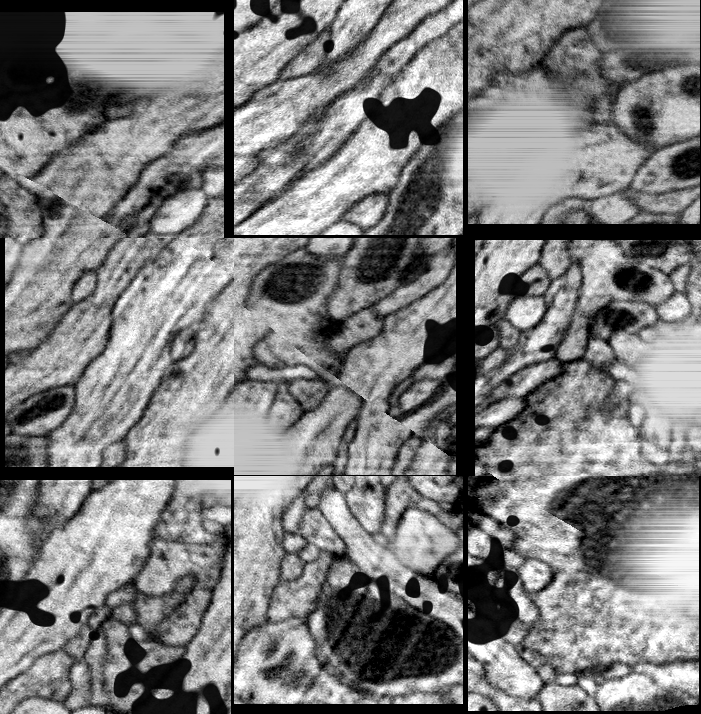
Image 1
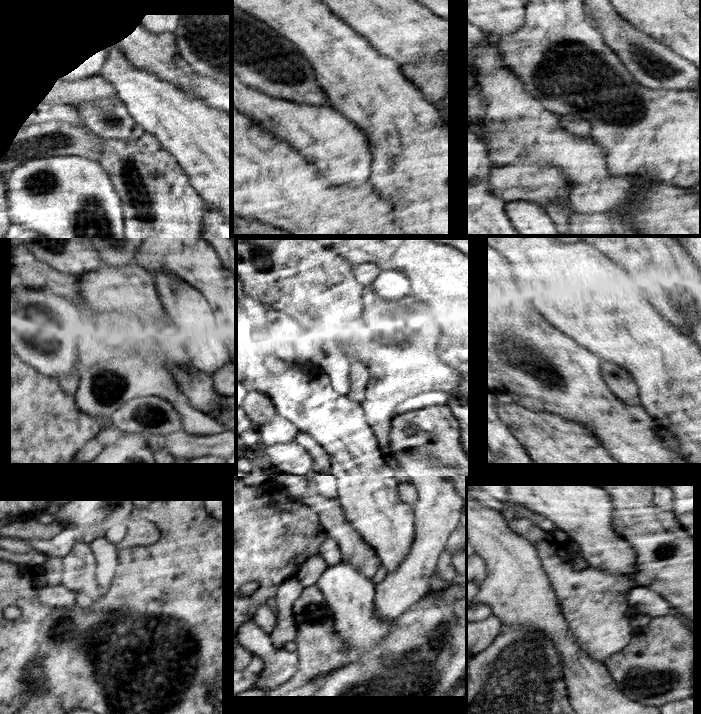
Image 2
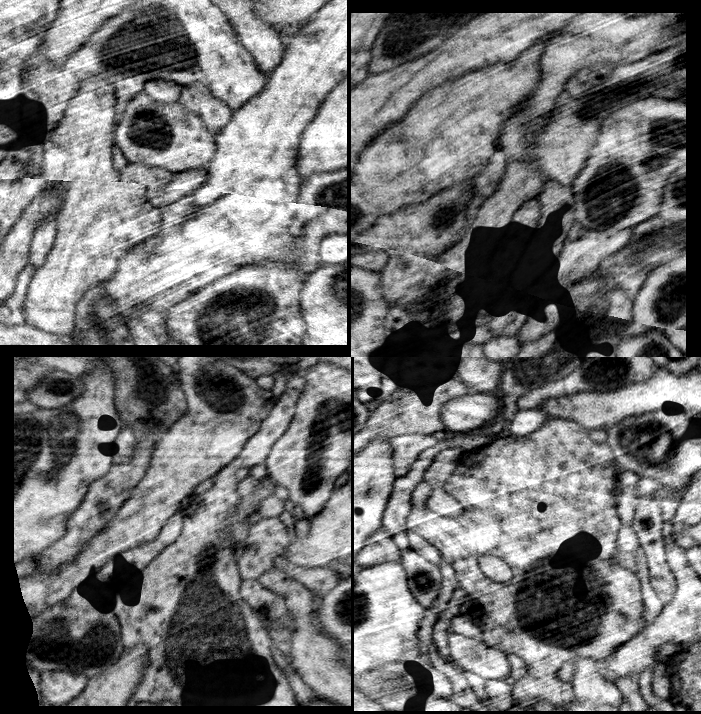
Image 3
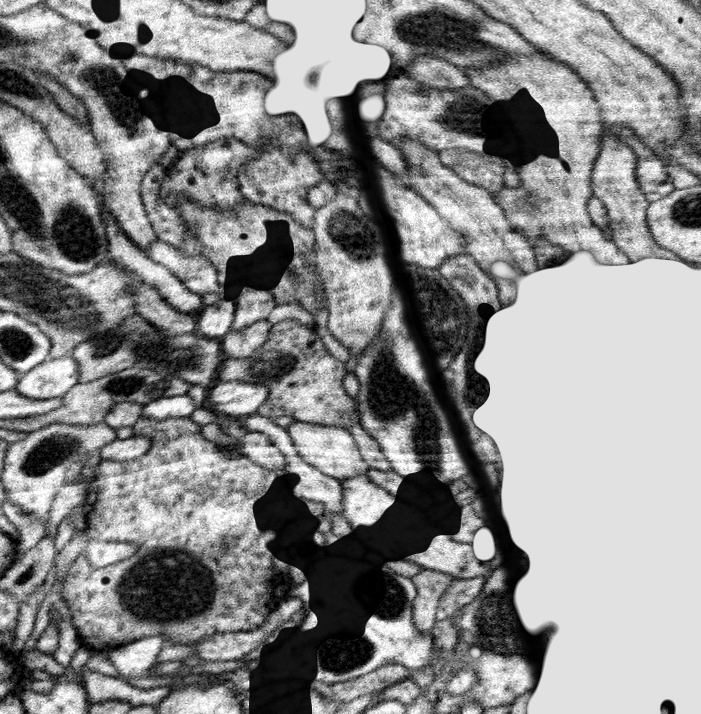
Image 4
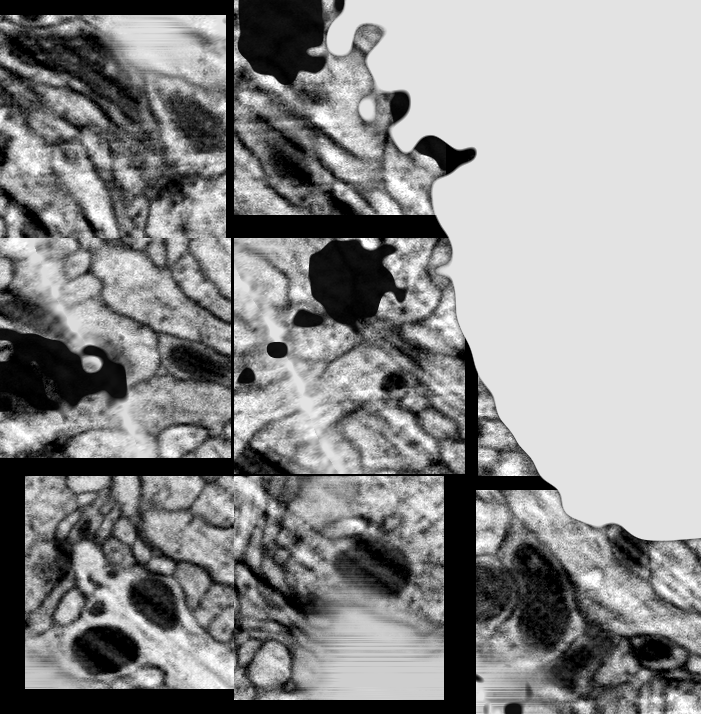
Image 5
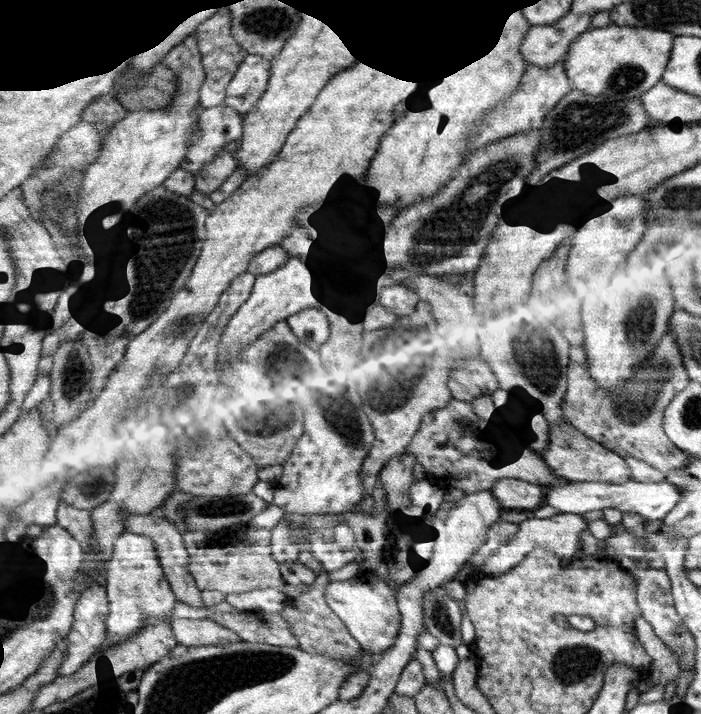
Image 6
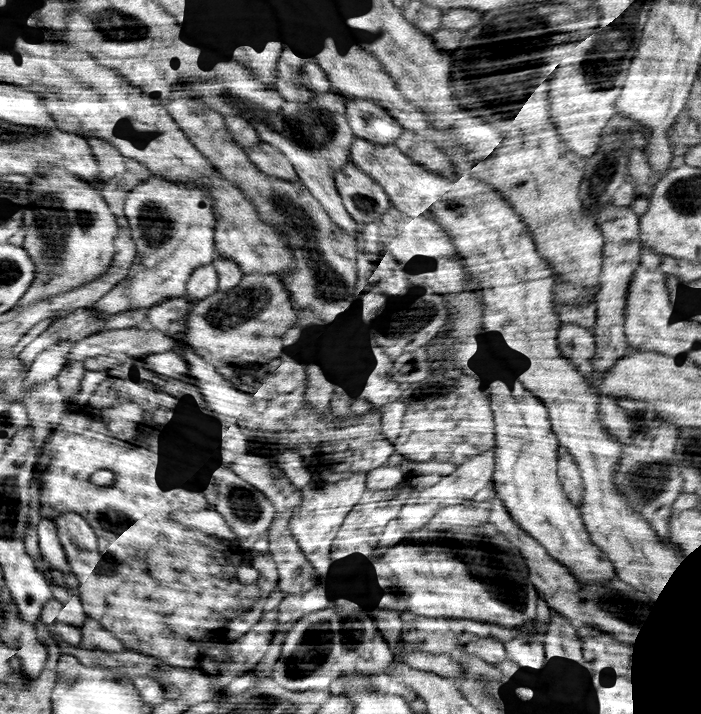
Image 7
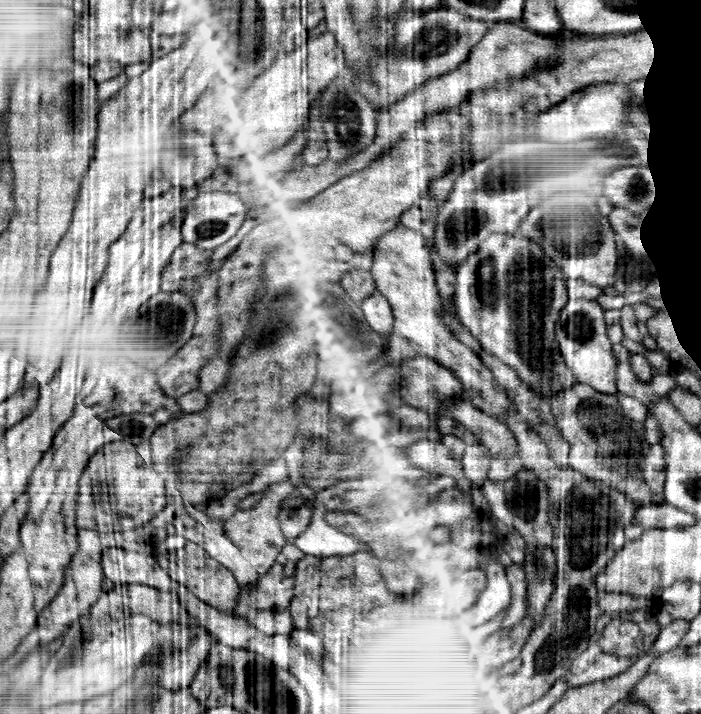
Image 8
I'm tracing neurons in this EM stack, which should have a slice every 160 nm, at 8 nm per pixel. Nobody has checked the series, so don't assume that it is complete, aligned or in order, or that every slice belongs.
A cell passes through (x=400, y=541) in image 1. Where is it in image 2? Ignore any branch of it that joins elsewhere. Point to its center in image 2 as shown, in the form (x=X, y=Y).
(x=350, y=598)

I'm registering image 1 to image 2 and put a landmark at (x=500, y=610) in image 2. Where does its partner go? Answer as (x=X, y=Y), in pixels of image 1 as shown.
(x=278, y=573)

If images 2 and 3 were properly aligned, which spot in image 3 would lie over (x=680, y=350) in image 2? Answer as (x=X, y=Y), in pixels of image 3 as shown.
(x=82, y=317)

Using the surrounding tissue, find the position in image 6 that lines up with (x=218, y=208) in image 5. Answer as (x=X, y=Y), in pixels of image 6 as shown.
(x=450, y=300)

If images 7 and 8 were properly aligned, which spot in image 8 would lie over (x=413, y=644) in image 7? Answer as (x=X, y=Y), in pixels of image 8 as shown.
(x=167, y=701)

